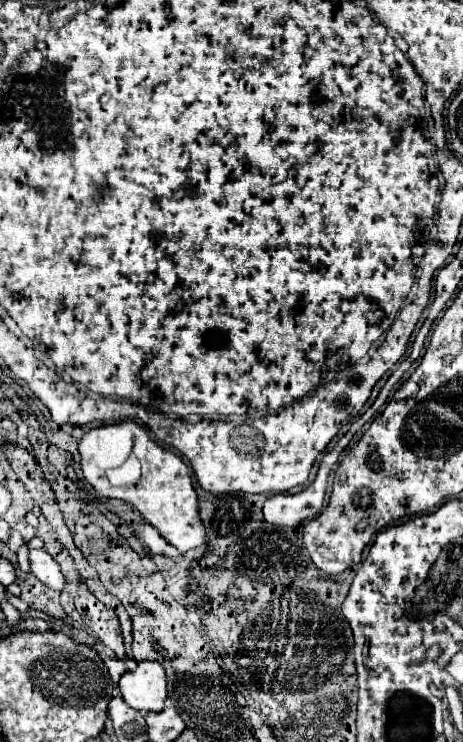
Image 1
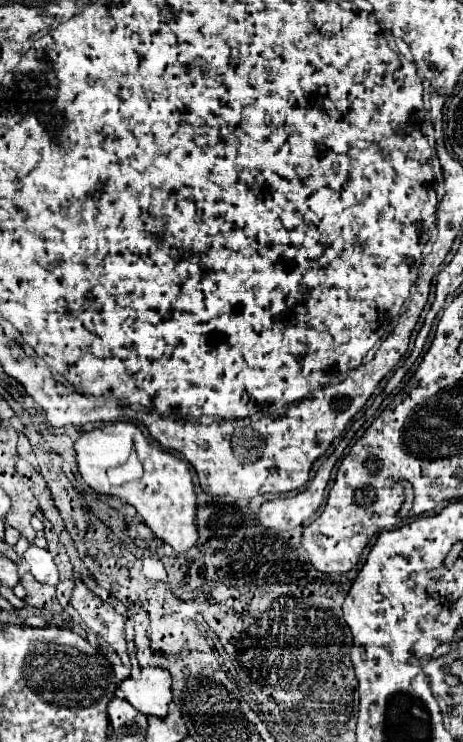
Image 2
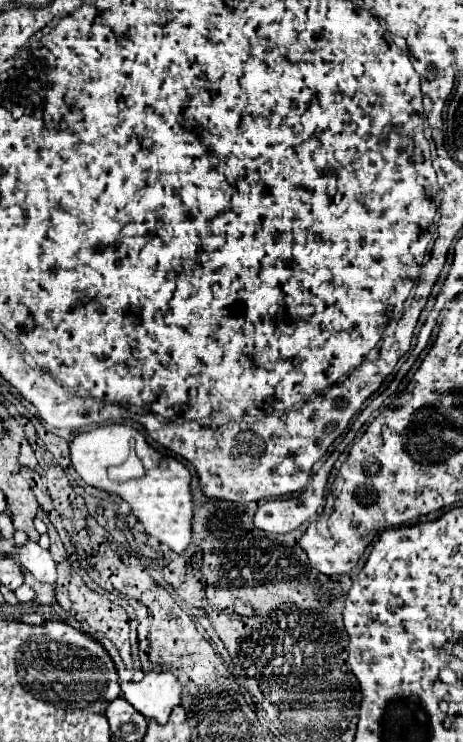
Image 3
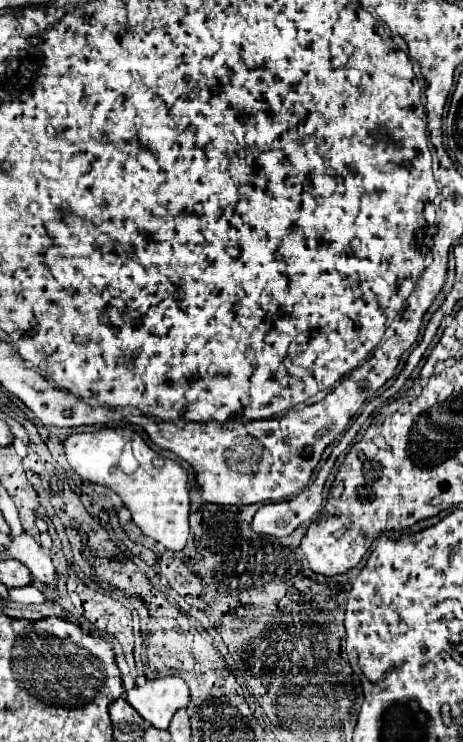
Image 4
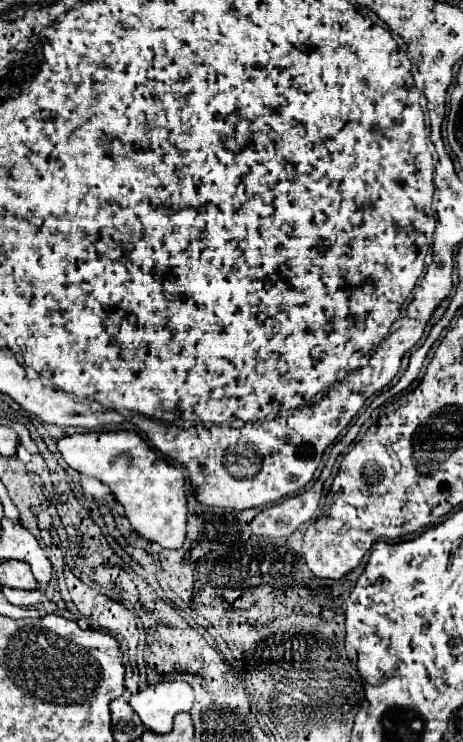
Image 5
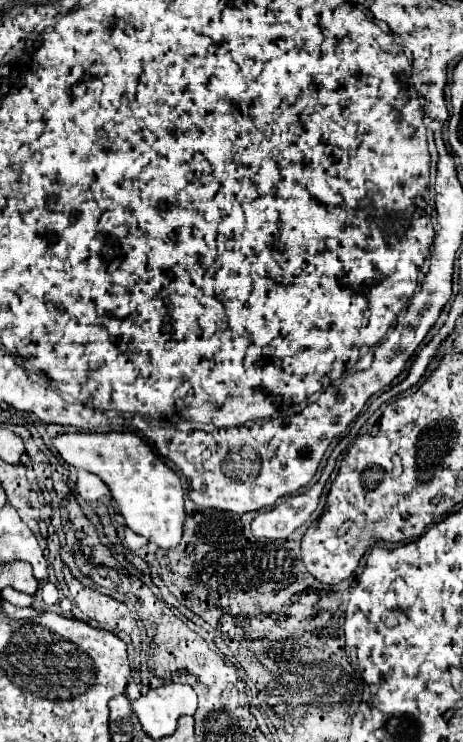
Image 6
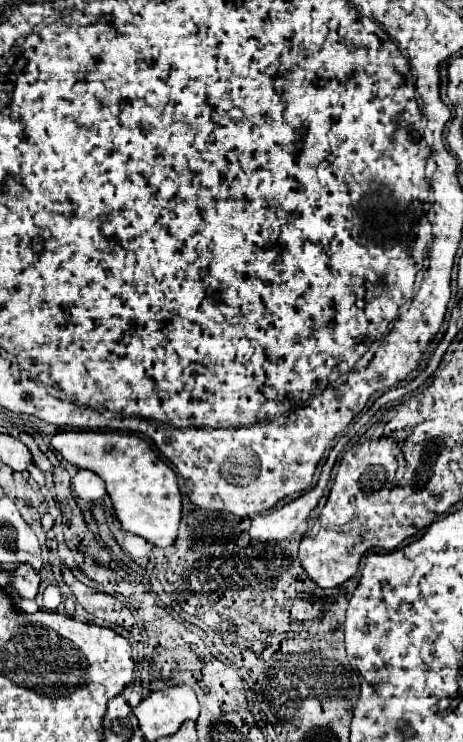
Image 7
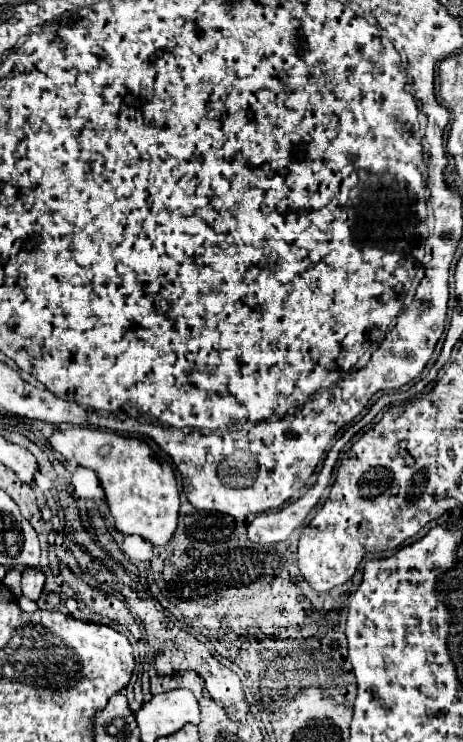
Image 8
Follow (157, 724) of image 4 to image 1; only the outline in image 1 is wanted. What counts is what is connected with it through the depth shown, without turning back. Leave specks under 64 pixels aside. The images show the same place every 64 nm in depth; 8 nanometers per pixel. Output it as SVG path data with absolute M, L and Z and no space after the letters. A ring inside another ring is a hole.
M140 662L136 670L126 672L120 682L118 688L122 692L122 698L128 706L136 708L136 710L144 710L144 712L160 712L164 708L164 700L168 696L166 690L166 672L162 668L162 664L158 662Z

